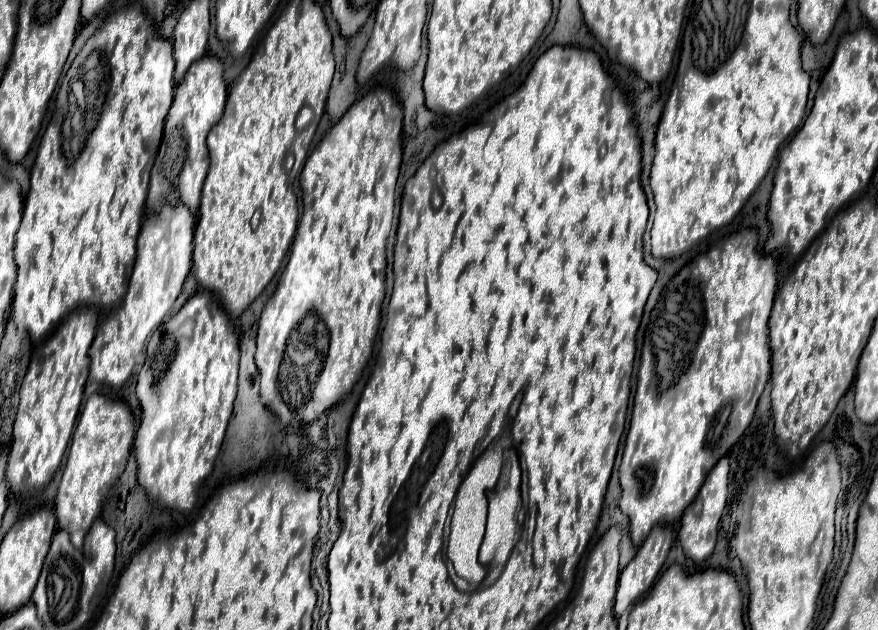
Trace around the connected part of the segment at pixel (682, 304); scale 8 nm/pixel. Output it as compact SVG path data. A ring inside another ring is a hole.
M745 228L739 230L727 238L717 241L707 252L693 259L687 266L683 266L665 286L665 290L661 292L661 298L653 310L653 326L647 328L645 334L645 342L643 342L643 352L641 352L641 366L639 366L639 376L637 376L637 392L635 392L635 402L633 402L633 414L631 414L631 428L625 440L625 450L623 450L623 462L619 468L619 480L621 480L621 488L623 488L623 498L619 502L619 508L623 514L629 516L629 524L631 524L631 540L635 546L641 546L645 536L649 534L649 530L653 528L653 524L663 522L669 518L681 518L683 510L693 502L693 498L697 496L705 476L711 472L711 468L717 464L717 460L721 456L725 456L729 452L729 448L741 438L741 434L745 432L745 428L751 424L751 416L755 414L755 406L759 396L763 394L763 388L769 380L771 374L771 350L769 350L769 342L767 342L767 320L771 314L771 306L773 306L773 298L777 292L777 272L775 272L775 262L771 258L771 254L767 252L759 252L757 250L757 230L755 228ZM675 338L683 338L681 342L689 342L687 350L689 354L679 356L679 354L671 354L669 352L669 344L675 342ZM667 378L669 380L669 388L665 392L659 390L661 380Z

